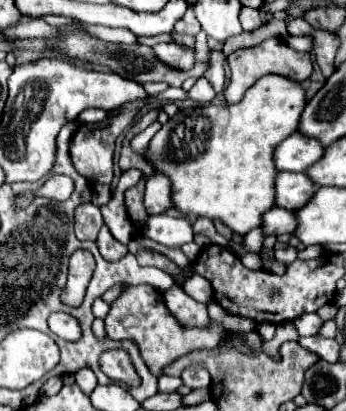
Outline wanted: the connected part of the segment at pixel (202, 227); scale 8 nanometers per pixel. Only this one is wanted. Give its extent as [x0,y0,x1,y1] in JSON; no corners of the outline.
[194,217,228,245]

